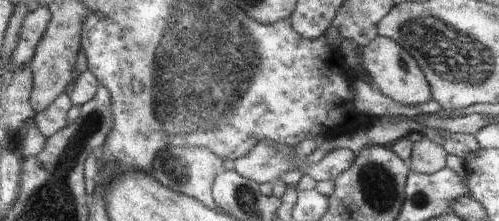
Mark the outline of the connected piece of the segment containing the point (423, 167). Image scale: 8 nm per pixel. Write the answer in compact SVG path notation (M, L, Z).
M422 137L413 142L411 157L408 162L410 168L419 173L432 174L446 167L447 152L441 147L432 144L428 138Z

